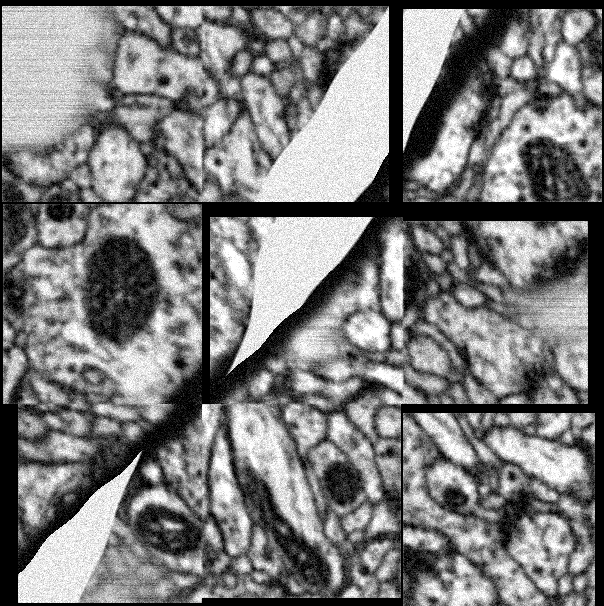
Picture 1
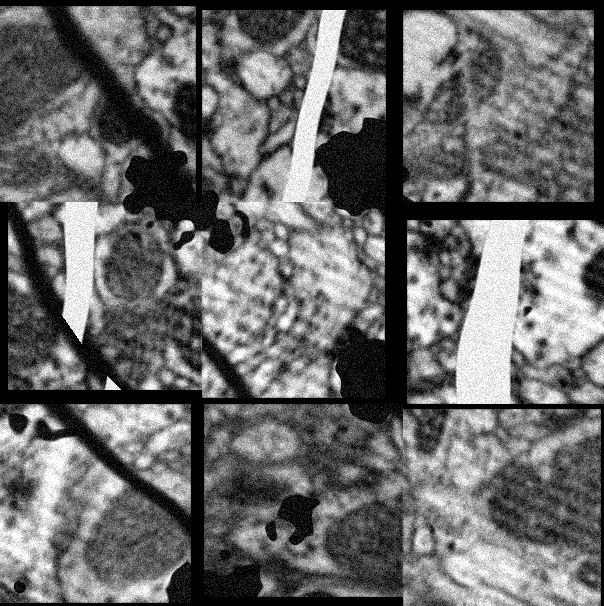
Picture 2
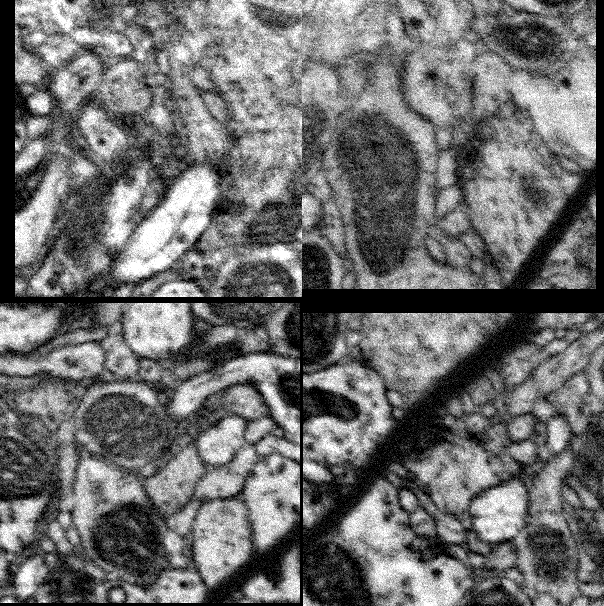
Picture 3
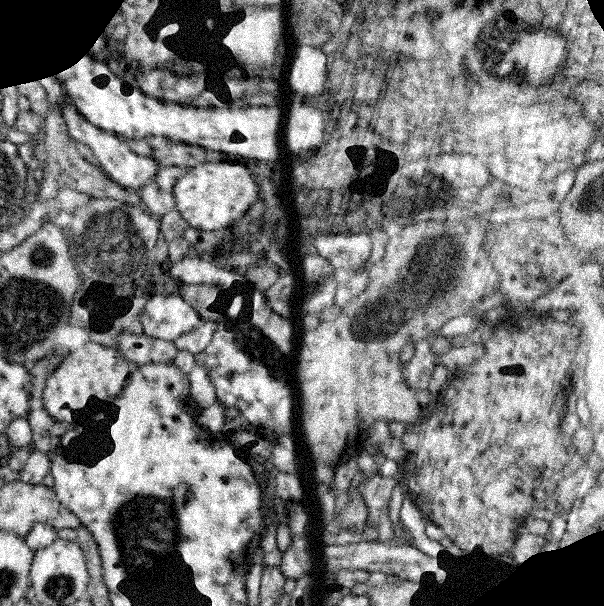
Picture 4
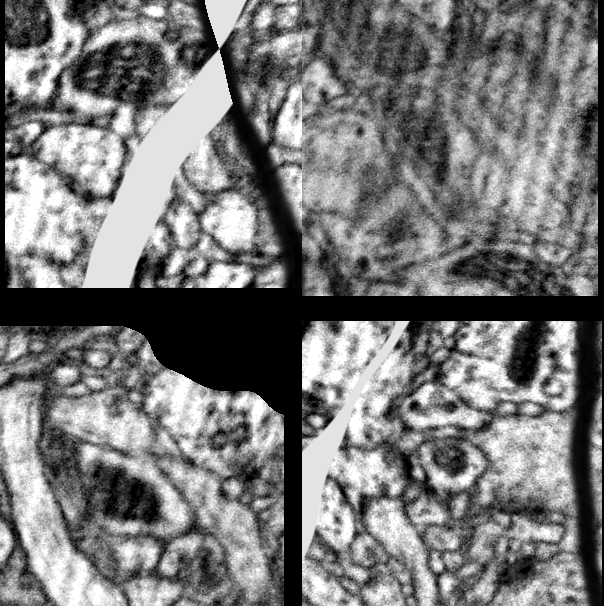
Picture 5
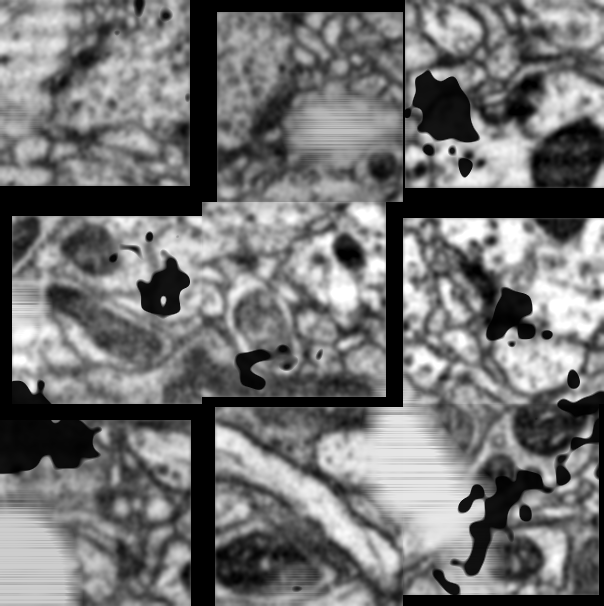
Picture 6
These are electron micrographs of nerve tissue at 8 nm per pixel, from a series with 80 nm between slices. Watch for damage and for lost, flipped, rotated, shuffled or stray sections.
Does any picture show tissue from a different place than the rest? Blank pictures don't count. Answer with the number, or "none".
1

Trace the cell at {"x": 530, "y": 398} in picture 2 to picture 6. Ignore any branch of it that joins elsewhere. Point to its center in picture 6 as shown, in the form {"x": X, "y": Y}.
{"x": 428, "y": 368}

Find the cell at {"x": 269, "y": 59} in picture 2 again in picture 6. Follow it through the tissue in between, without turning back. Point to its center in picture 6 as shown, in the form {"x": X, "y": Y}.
{"x": 459, "y": 32}

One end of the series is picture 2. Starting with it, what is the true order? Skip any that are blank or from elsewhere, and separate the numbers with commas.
2, 3, 4, 5, 6

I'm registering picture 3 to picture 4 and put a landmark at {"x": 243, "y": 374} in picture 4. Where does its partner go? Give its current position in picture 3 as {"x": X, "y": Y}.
{"x": 324, "y": 433}

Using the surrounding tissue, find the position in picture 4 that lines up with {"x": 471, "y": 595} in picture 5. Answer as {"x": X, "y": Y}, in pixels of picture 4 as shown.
{"x": 417, "y": 524}

